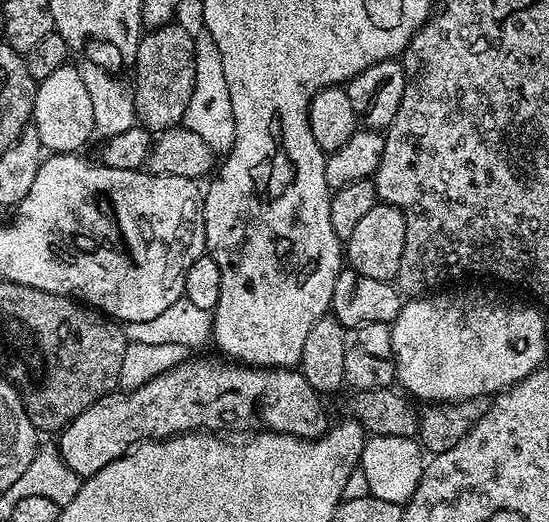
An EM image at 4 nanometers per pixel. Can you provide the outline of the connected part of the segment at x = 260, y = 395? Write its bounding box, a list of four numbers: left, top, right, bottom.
[58,356,330,479]

